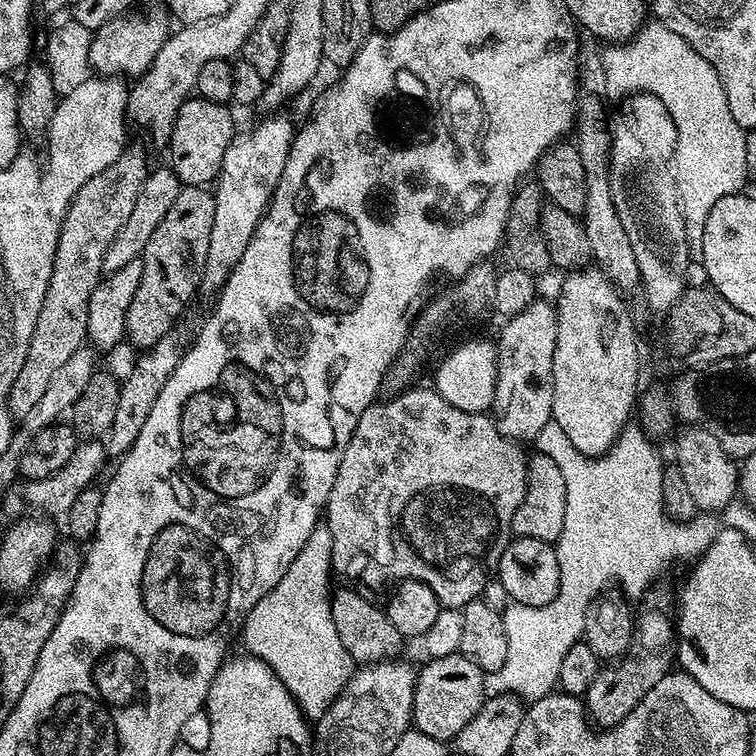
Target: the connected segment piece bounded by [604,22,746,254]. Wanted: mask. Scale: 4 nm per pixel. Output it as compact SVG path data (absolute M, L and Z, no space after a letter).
M659 22L645 23L644 27L631 40L605 47L604 80L614 95L623 97L633 92L649 92L657 96L666 106L674 126L678 130L676 139L676 162L674 171L676 185L682 204L682 214L686 221L688 235L688 251L698 254L702 250L702 234L706 218L710 218L710 210L714 210L714 202L727 196L737 195L741 191L740 176L745 175L746 135L745 129L734 122L734 114L730 114L728 99L724 93L724 84L718 78L714 66L706 62L685 40L674 30Z

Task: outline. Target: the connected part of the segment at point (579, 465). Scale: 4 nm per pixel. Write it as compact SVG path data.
M549 422L536 435L534 448L544 452L562 470L566 478L566 522L562 534L554 547L558 554L560 589L546 606L526 606L515 602L503 609L506 630L506 662L497 672L490 672L484 678L484 691L488 694L511 692L525 702L540 700L548 696L559 685L560 663L566 658L566 650L574 646L584 635L584 625L589 623L590 609L594 601L605 591L607 584L617 584L625 597L640 596L656 580L656 575L671 560L699 558L716 541L717 517L712 514L697 514L691 520L675 520L664 508L662 502L662 478L664 468L656 465L656 448L639 422L625 424L615 444L602 456L583 456L566 438L562 426Z

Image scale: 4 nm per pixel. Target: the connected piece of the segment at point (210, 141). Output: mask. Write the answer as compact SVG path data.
M189 98L178 110L170 149L172 148L172 173L184 186L208 186L220 175L222 158L226 158L226 150L230 146L234 129L229 109L222 104L209 100Z

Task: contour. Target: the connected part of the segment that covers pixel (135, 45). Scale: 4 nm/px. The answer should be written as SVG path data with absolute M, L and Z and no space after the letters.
M163 3L152 4L145 12L135 12L115 16L92 32L88 63L93 73L104 78L139 78L158 58L158 50L162 50L170 35L170 13Z

